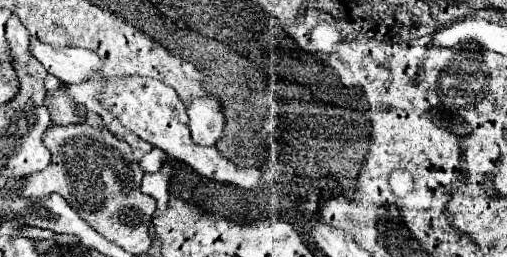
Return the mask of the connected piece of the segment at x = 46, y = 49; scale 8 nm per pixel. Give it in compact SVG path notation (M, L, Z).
M31 37L29 53L63 83L81 83L87 77L97 77L97 65L101 59L87 49L77 47L53 47Z

